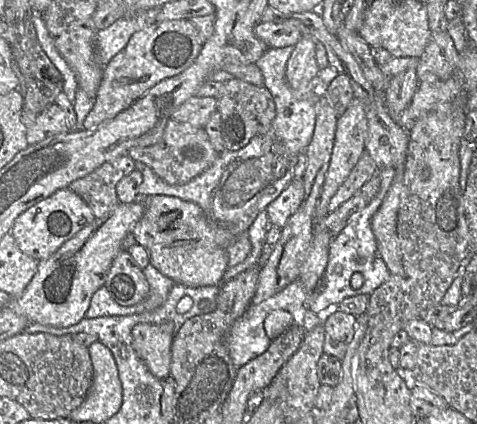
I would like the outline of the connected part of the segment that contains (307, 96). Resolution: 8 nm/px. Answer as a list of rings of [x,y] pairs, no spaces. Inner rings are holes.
[[[294,47],[268,48],[255,62],[263,75],[263,86],[270,90],[276,104],[276,117],[266,133],[256,135],[240,150],[220,152],[207,170],[183,185],[169,185],[157,177],[150,167],[135,161],[135,170],[143,176],[138,199],[164,195],[193,202],[212,222],[231,235],[246,233],[258,214],[266,210],[292,182],[298,156],[306,152],[313,136],[318,97],[311,91],[294,91],[286,81],[286,66]]]

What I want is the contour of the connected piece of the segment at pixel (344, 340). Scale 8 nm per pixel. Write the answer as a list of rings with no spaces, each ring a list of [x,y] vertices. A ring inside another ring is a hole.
[[[341,311],[324,319],[325,339],[323,353],[342,361],[355,332],[356,317]]]

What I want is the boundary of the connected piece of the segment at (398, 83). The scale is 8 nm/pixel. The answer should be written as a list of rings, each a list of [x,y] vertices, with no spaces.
[[[415,69],[407,70],[389,78],[384,92],[385,104],[396,123],[401,114],[410,106],[417,91],[419,79]]]

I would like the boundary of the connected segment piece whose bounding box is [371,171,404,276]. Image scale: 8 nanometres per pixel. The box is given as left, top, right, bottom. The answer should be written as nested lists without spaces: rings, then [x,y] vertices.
[[[396,171],[391,186],[371,221],[378,252],[389,272],[395,276],[404,276],[396,231],[403,181],[404,171]]]

